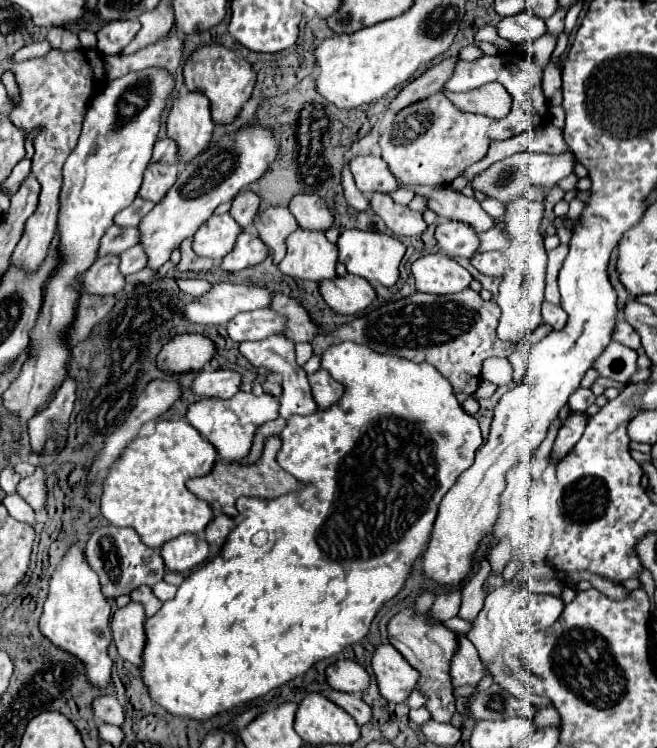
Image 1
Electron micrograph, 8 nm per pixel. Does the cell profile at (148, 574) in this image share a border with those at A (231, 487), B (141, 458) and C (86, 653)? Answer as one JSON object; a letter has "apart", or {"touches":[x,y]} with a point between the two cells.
{"A":"apart","B":{"touches":[135,531]},"C":{"touches":[97,575]}}

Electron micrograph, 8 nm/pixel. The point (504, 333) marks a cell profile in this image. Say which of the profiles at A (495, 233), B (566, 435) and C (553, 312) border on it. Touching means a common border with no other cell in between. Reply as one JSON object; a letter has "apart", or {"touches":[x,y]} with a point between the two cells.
{"A":{"touches":[506,232]},"B":"apart","C":{"touches":[540,310]}}

